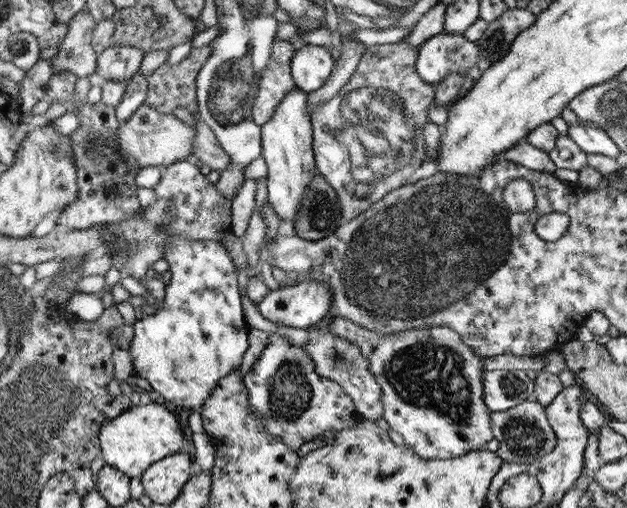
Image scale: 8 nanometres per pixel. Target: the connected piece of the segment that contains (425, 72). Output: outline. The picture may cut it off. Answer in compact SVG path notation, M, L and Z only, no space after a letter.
M442 31L420 45L415 71L425 83L435 86L452 73L460 73L463 77L467 77L469 70L477 66L480 59L481 50L475 42L469 41L462 34Z

